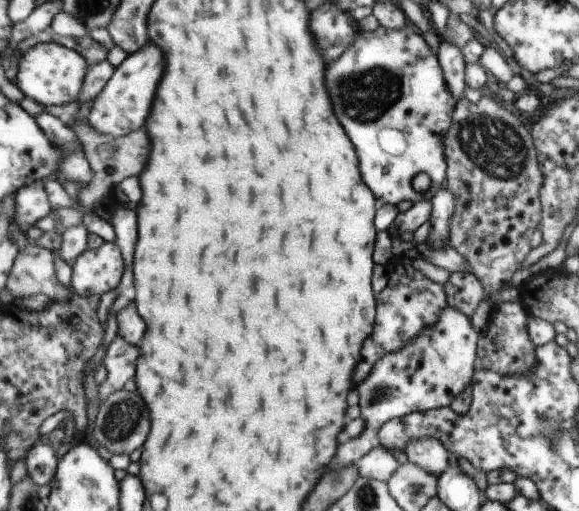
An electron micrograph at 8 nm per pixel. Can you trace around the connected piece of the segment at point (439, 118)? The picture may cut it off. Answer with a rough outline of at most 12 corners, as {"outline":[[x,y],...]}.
{"outline":[[410,23],[363,30],[329,67],[382,203],[446,183],[455,113]]}

